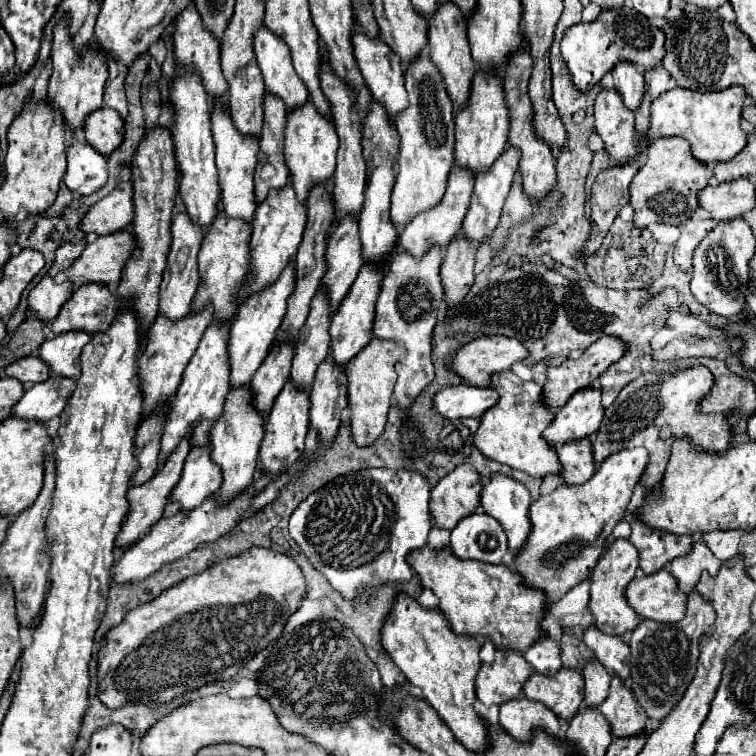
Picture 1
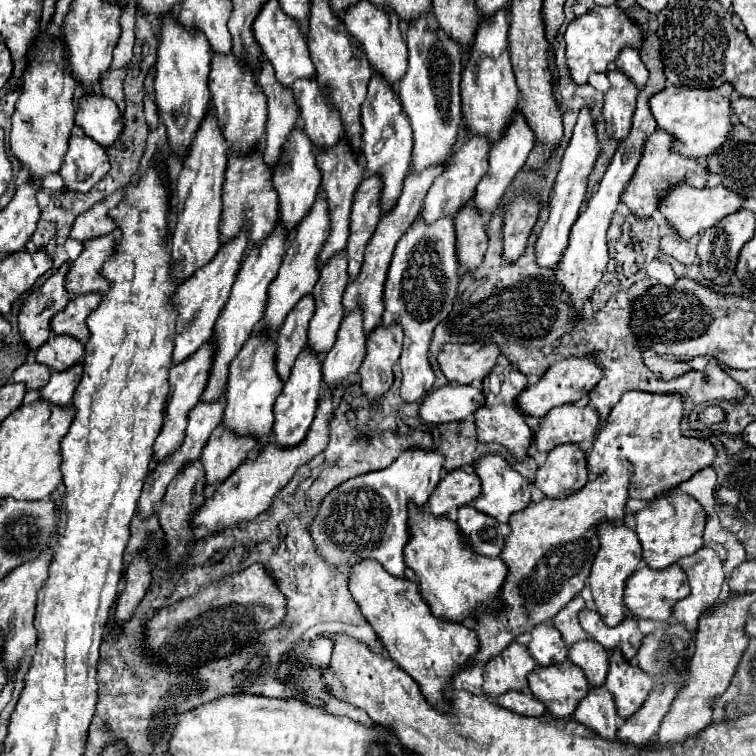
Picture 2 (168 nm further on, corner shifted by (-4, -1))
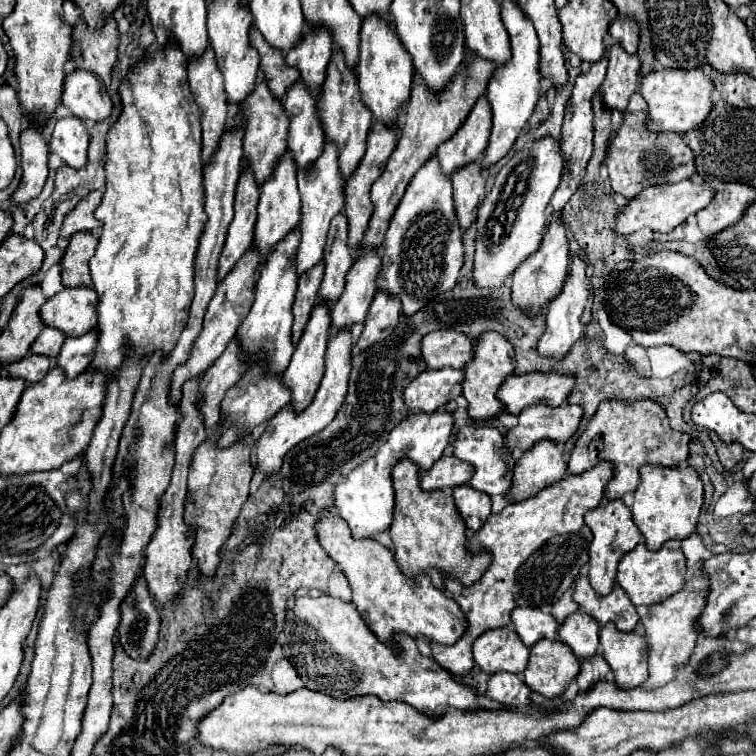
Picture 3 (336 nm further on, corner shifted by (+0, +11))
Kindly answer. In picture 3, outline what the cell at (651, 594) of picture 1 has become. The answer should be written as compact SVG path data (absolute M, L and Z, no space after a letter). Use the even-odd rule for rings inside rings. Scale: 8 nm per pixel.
M668 540L668 544L664 544L664 548L660 548L658 552L650 552L644 544L638 544L618 564L618 584L626 590L634 606L650 606L680 592L684 586L684 576L686 558L678 540Z

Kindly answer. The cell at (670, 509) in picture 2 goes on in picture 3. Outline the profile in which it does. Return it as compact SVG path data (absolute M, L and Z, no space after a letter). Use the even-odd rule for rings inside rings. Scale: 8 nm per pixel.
M646 464L640 468L640 486L634 492L632 518L650 550L660 550L668 540L684 540L696 532L704 490L694 468L664 468Z

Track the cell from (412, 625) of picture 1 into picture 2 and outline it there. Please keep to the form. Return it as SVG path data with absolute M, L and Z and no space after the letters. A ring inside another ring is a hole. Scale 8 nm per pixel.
M364 560L364 564L350 568L348 590L390 658L412 676L430 706L444 710L444 706L448 706L444 690L450 688L450 678L478 652L476 632L462 624L452 624L450 620L436 620L414 582L384 572L384 566L372 560Z

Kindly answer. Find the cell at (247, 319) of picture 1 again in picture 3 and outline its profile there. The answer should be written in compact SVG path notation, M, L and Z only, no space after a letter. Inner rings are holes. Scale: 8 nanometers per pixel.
M326 144L324 154L316 160L316 164L298 172L298 188L302 198L302 218L298 224L300 244L296 248L296 270L298 274L304 274L322 260L330 220L344 208L344 180L338 172L338 152L334 144Z

